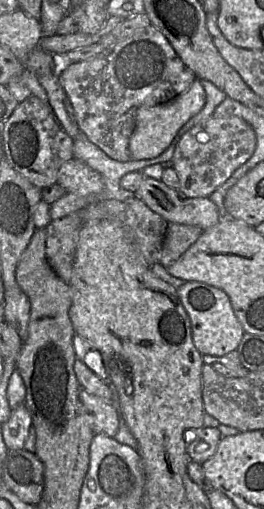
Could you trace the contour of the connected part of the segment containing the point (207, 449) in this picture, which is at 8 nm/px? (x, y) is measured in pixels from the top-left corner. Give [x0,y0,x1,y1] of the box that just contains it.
[185,427,222,464]

